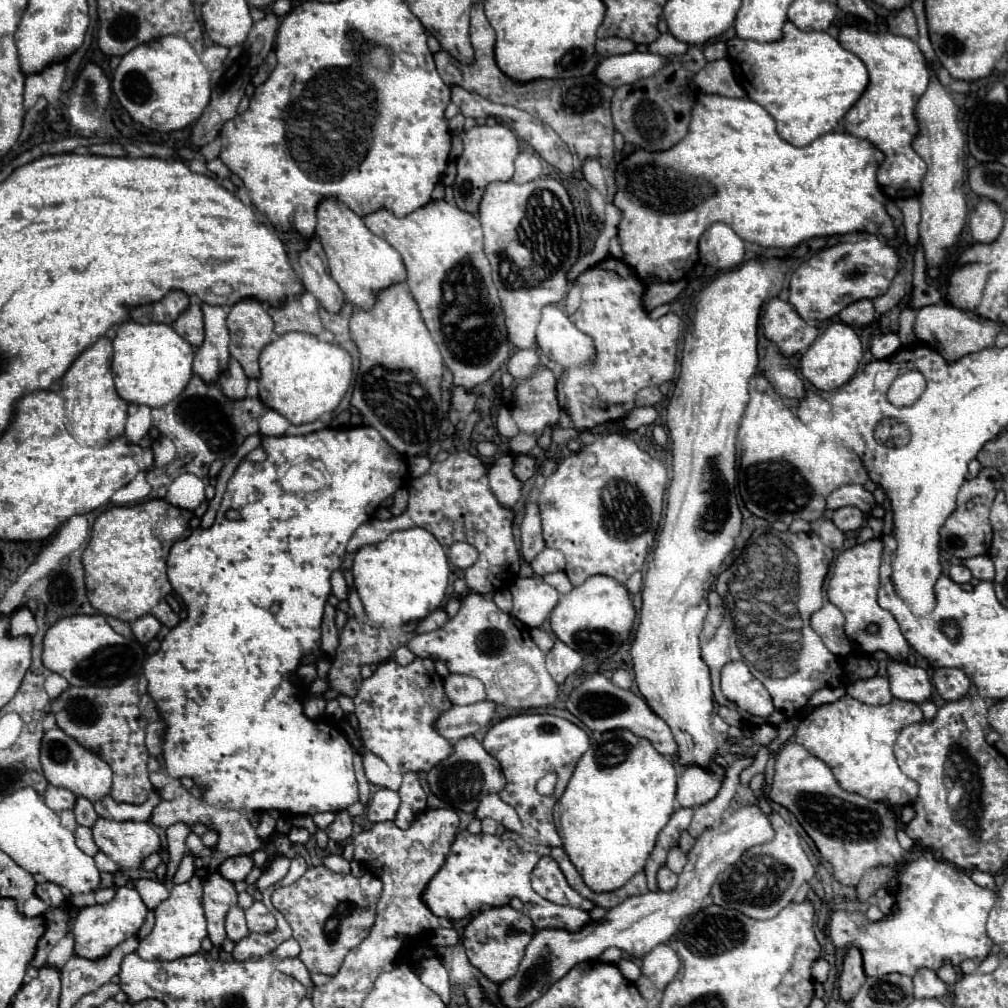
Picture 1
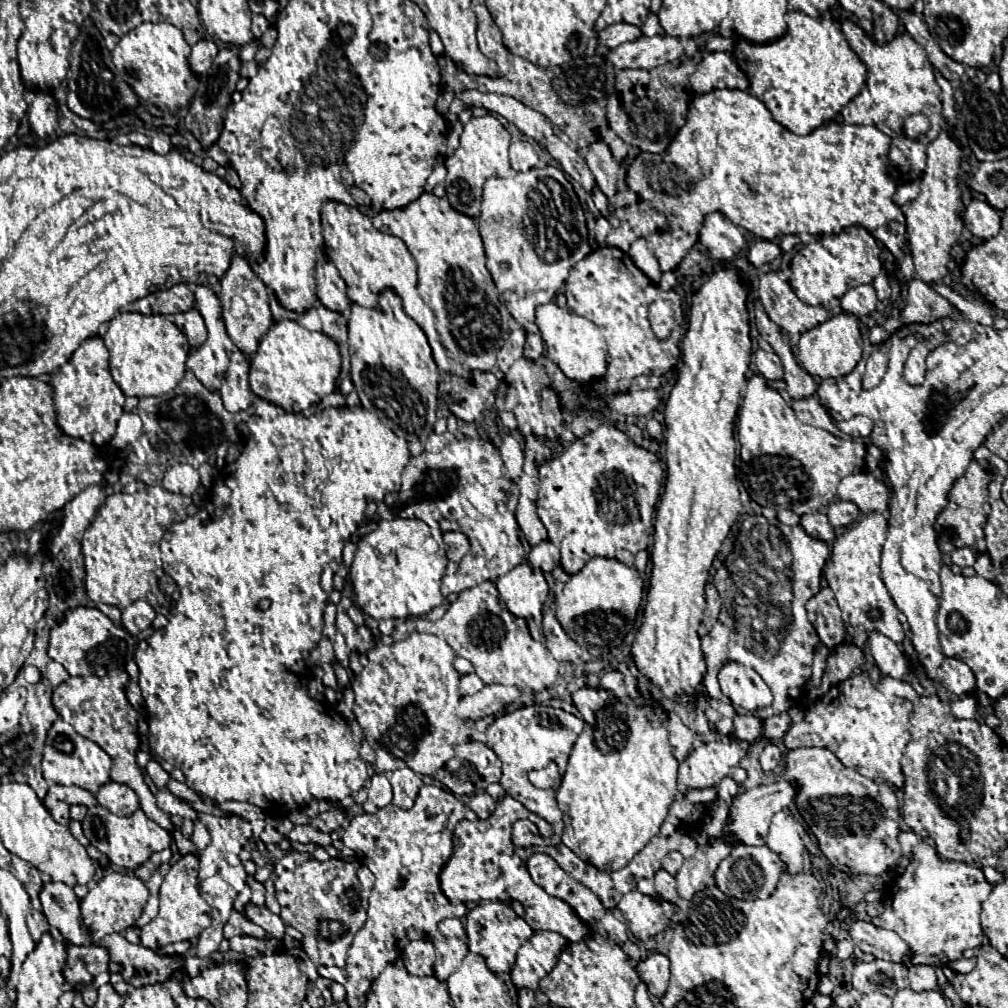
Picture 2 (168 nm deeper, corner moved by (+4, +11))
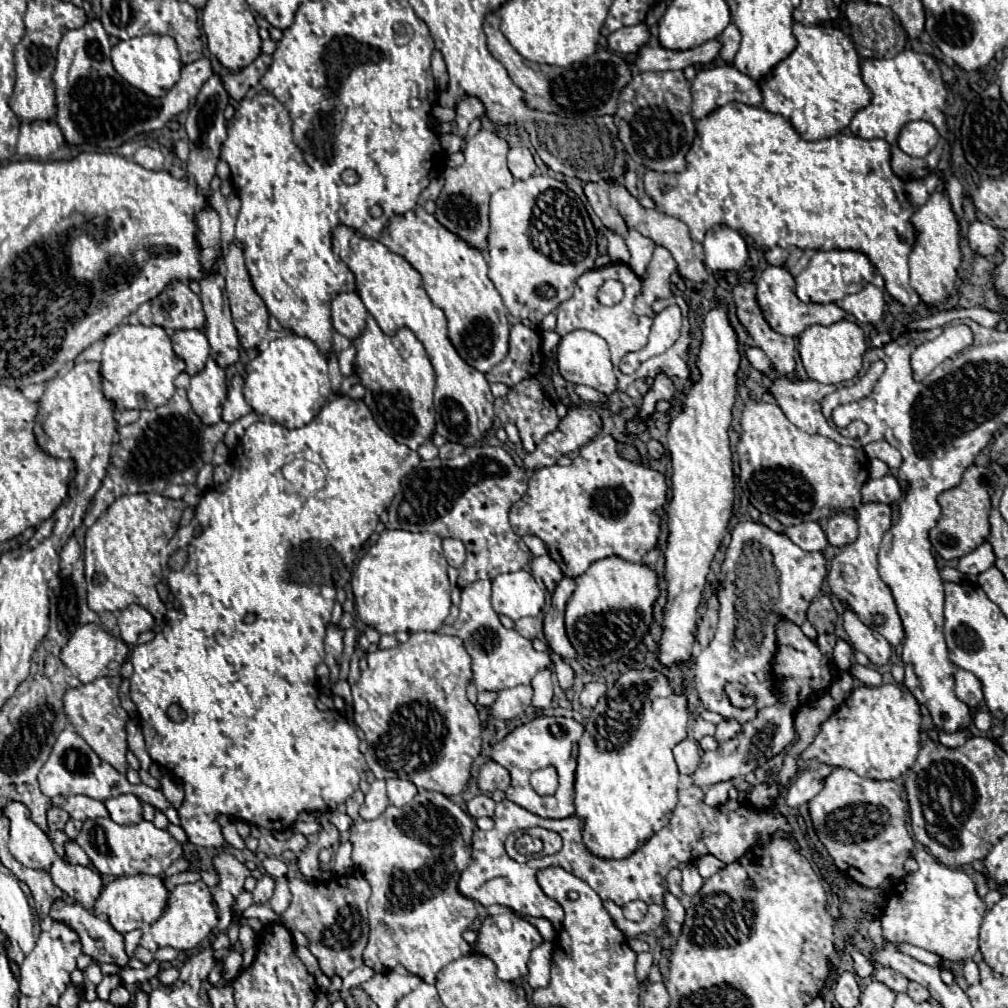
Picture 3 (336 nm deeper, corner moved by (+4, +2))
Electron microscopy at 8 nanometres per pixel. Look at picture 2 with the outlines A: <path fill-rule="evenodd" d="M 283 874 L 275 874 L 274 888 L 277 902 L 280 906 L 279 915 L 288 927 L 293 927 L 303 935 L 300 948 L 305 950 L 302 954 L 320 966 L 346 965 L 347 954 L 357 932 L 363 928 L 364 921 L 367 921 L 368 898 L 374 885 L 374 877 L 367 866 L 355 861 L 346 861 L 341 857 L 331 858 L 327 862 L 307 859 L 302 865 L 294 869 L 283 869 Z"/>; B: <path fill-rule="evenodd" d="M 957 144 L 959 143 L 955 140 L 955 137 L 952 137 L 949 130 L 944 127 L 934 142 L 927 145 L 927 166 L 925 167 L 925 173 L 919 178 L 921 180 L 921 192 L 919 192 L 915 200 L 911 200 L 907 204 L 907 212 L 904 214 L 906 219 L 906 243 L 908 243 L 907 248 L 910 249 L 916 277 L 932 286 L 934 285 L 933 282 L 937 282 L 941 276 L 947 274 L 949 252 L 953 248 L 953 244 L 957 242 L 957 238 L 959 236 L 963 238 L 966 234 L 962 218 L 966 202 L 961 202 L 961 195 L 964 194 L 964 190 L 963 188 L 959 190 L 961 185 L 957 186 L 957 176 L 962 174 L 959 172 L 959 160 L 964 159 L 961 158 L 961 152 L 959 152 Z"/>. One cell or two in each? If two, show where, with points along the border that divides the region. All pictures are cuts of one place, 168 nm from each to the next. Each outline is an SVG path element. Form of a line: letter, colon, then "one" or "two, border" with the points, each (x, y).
A: one
B: one

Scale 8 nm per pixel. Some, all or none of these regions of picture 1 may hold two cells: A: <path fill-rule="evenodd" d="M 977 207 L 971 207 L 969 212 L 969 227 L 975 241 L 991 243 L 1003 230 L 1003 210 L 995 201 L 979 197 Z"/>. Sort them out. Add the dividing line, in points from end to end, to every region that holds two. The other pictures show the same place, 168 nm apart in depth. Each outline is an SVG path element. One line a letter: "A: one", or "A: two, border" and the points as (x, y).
A: one

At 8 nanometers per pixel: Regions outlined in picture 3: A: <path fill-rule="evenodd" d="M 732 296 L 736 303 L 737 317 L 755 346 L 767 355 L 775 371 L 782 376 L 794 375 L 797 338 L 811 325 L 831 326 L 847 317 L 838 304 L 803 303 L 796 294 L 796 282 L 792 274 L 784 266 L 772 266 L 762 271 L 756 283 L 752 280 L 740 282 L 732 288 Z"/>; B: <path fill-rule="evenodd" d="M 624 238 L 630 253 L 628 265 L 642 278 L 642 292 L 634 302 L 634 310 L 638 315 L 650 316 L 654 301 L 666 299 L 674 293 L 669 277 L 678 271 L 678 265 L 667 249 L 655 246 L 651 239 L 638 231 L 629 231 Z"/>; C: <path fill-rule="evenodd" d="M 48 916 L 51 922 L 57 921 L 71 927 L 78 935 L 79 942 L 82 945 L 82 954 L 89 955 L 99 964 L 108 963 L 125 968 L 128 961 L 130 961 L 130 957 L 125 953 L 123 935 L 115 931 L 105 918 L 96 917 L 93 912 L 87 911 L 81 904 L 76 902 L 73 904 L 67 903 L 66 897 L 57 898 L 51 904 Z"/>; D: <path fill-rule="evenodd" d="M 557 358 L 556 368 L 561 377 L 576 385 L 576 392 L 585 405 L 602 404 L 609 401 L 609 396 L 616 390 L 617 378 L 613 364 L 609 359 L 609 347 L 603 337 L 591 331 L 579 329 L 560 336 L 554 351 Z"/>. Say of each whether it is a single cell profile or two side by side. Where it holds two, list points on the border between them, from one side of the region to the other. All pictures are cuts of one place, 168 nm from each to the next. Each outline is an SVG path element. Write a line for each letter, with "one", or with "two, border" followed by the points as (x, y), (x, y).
A: two, border (755, 283), (755, 297), (763, 317), (775, 330), (796, 339)
B: two, border (656, 246), (646, 267), (646, 275), (642, 278)
C: one
D: two, border (576, 386), (578, 384), (592, 386), (608, 396)

